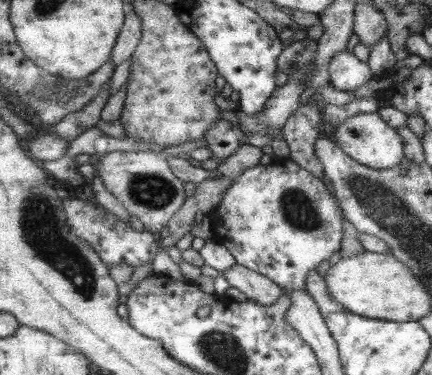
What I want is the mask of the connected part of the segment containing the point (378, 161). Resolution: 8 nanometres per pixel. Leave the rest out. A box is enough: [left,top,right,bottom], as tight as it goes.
[335,113,406,169]

